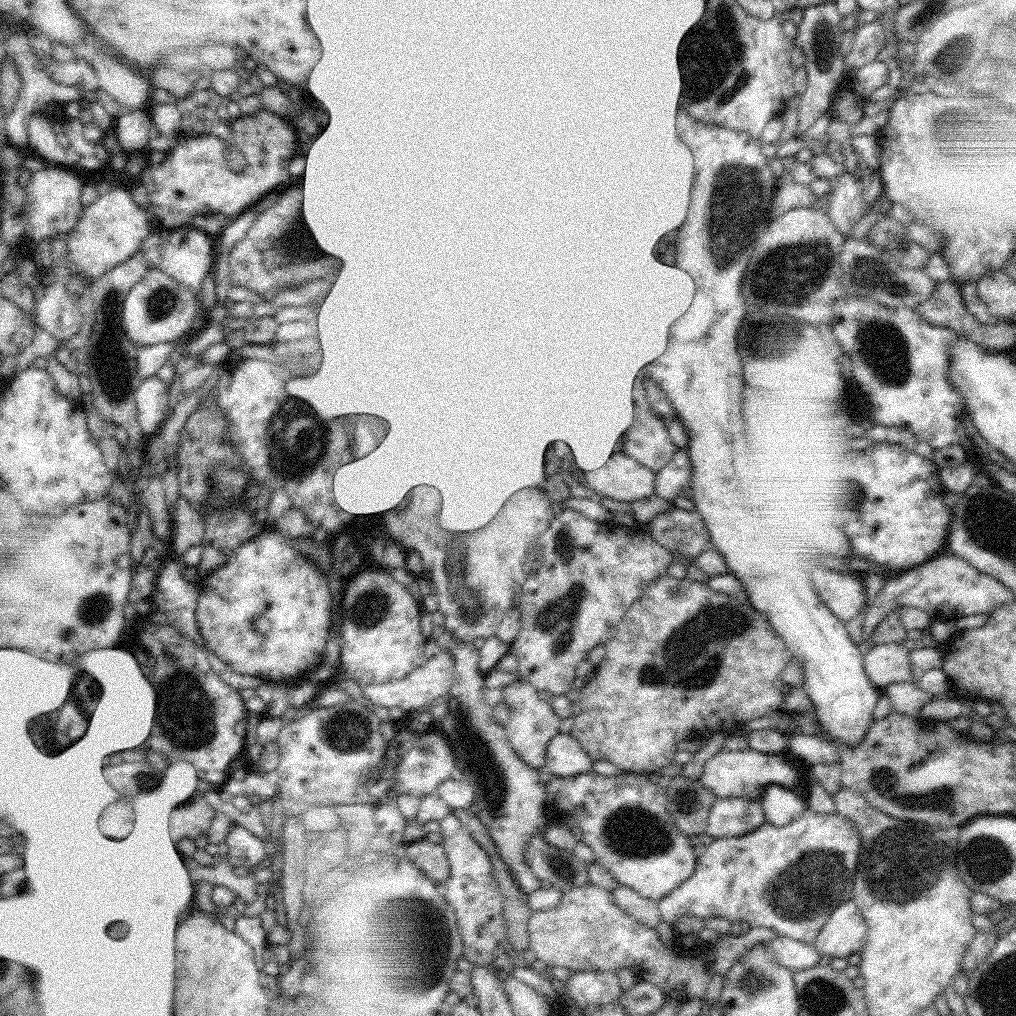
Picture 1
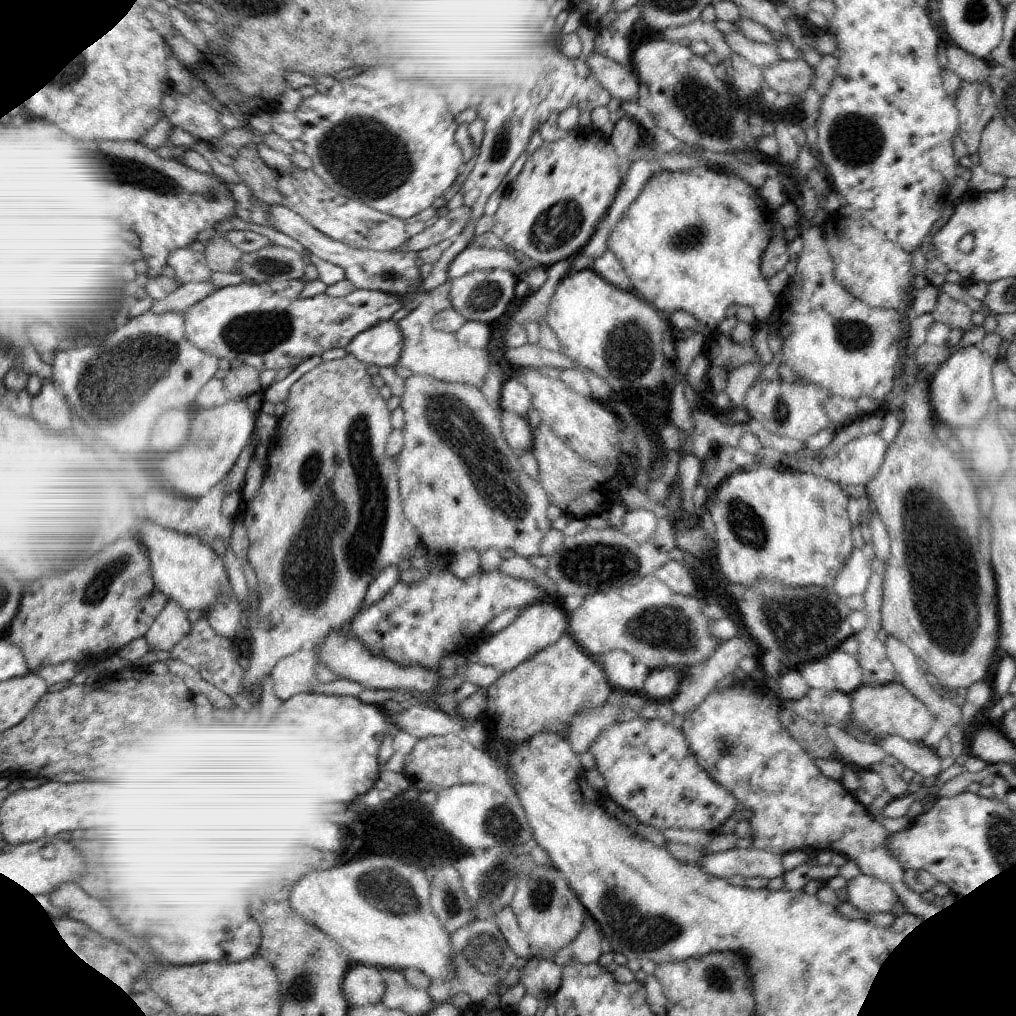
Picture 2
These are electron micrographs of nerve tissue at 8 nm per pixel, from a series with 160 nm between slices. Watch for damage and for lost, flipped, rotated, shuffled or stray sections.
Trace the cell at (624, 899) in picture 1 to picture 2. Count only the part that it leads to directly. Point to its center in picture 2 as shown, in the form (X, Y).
(184, 261)

